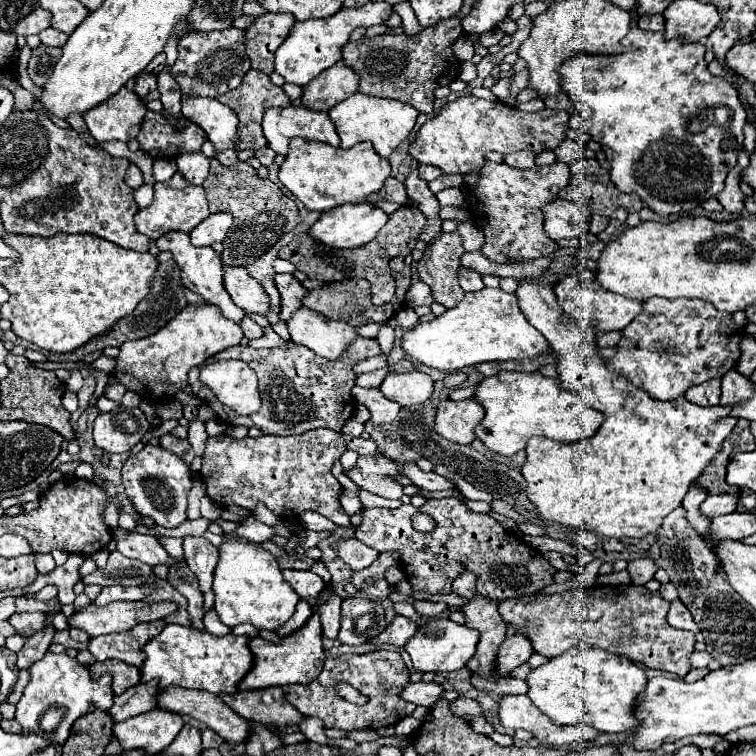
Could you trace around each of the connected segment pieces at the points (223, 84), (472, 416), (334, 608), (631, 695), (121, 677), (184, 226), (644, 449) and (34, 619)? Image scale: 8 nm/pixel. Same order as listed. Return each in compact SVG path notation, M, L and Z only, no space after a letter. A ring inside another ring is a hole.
M225 28L213 32L191 32L179 42L179 58L171 68L171 76L179 82L183 94L217 98L231 88L237 88L243 76L251 70L243 46L243 30Z
M443 400L437 408L435 430L441 438L455 444L471 444L475 440L475 426L483 420L483 406L475 400Z
M335 593L319 606L322 632L329 639L336 639L340 630L342 599Z
M573 648L569 652L563 652L561 656L551 658L547 664L533 668L529 676L525 678L525 682L529 684L527 696L531 698L531 702L543 714L547 714L555 724L563 724L563 726L565 724L589 724L597 728L599 732L629 732L637 728L633 710L635 710L637 696L645 688L647 676L637 664L633 664L625 656L611 654L599 648Z
M105 660L105 662L95 662L89 666L91 676L93 674L111 674L113 676L113 692L123 694L127 688L135 686L139 682L139 670L135 666L129 666L121 660Z
M177 170L167 182L155 184L155 198L153 198L151 206L147 206L135 214L135 226L141 234L157 240L171 230L181 230L181 232L189 234L207 216L209 216L209 208L207 208L207 198L205 198L203 186L189 184L183 178L183 174Z
M519 280L515 294L527 322L535 326L545 336L549 346L557 352L557 370L563 386L577 392L583 402L603 412L605 416L599 432L587 440L561 444L535 436L527 442L527 460L521 466L521 474L527 482L527 498L535 504L537 512L545 520L597 532L607 538L645 538L661 526L663 518L669 512L681 506L689 484L703 474L705 466L711 462L717 450L721 450L721 442L731 434L737 420L731 418L729 408L725 406L703 408L693 406L685 398L677 398L673 402L651 400L649 394L637 390L629 380L609 372L605 362L597 356L599 348L595 346L593 336L587 334L585 340L583 328L561 322L561 308L557 304L551 284Z
M15 612L9 618L9 624L23 636L33 636L37 630L45 628L43 612Z

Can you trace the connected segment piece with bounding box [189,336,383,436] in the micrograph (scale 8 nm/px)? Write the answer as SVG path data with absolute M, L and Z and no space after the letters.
M357 336L349 348L345 350L341 360L327 360L321 358L317 354L313 354L309 348L295 344L295 342L287 342L287 348L265 348L265 350L255 350L251 346L231 346L223 352L219 352L215 356L215 360L219 358L229 358L229 356L237 356L239 360L247 362L257 378L259 378L259 390L261 392L261 408L251 414L251 416L239 416L233 414L233 410L229 410L227 406L219 404L219 400L209 392L209 388L203 386L203 382L199 380L199 368L193 368L189 372L189 386L193 390L195 396L199 396L205 404L209 402L209 406L215 410L217 418L229 426L257 426L263 434L279 434L279 436L295 436L313 428L329 428L335 432L341 432L343 424L353 416L355 412L355 400L351 396L351 388L355 386L357 374L355 374L355 366L371 356L383 356L383 350L379 348L379 342L375 338L361 338Z

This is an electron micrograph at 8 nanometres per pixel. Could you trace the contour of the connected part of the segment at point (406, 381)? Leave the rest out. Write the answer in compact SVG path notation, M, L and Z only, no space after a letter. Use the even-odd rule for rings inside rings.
M389 372L387 378L381 382L379 390L385 398L397 402L399 406L413 406L423 404L433 394L433 378L423 372Z

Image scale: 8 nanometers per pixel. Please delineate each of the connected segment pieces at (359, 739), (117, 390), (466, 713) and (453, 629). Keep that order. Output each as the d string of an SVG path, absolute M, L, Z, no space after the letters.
M353 730L347 733L347 738L356 741L357 743L363 743L366 741L372 741L379 738L375 730Z
M115 382L115 384L107 384L105 386L105 396L107 398L111 398L111 400L115 400L115 402L121 402L121 398L123 398L123 394L127 392L127 388L125 388L125 384L121 384L121 382Z
M465 696L455 698L455 700L449 704L449 710L451 710L455 716L465 718L467 722L469 722L471 718L475 718L475 716L481 716L481 714L483 714L483 712L481 712L479 702L475 702L475 700L471 700L471 698L465 698Z
M429 618L423 622L417 632L403 646L411 656L413 668L419 672L451 672L463 668L471 656L475 654L475 646L479 642L479 632L471 630L463 624L455 624L449 618Z

